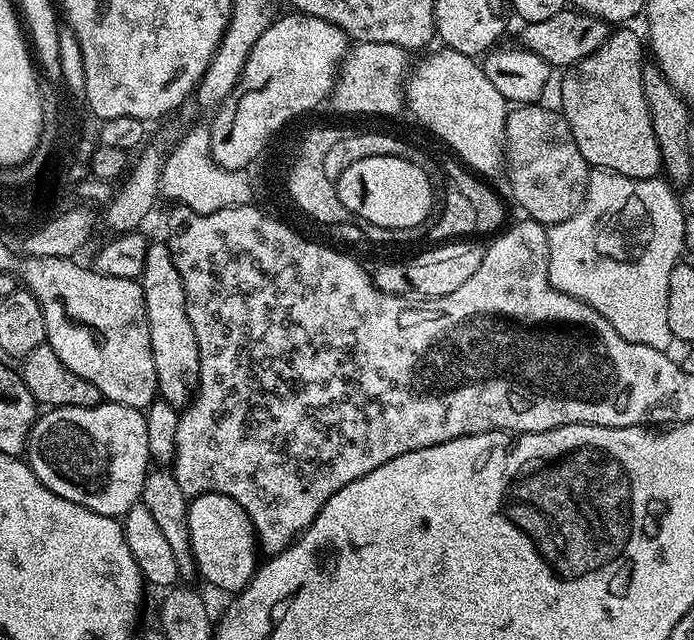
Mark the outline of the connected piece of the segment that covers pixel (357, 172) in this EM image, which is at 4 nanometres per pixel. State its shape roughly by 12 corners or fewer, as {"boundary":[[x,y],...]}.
{"boundary":[[362,158],[335,180],[363,223],[408,229],[434,203],[414,162]]}

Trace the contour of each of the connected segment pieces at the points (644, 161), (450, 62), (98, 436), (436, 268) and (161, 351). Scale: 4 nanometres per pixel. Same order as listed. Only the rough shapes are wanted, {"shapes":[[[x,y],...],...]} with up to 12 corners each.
{"shapes":[[[615,29],[560,80],[559,111],[593,169],[662,172],[642,70]],[[441,47],[407,77],[407,111],[489,178],[510,105],[473,57]],[[48,408],[26,462],[103,516],[140,503],[144,412]],[[457,238],[409,264],[380,264],[386,294],[441,296],[482,266],[485,245]],[[149,243],[144,292],[159,399],[183,410],[198,338],[167,243]]]}

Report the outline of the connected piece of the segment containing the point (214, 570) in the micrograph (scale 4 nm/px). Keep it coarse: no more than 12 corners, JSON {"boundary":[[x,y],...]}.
{"boundary":[[204,490],[189,499],[199,579],[241,592],[258,567],[248,512]]}

